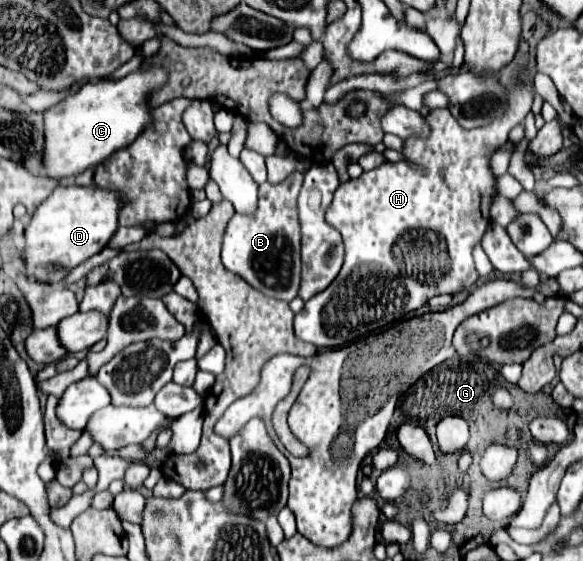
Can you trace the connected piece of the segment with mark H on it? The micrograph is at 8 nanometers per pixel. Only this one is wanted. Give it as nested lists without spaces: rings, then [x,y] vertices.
[[[520,73],[518,79],[516,79],[516,83],[514,83],[514,87],[510,87],[510,89],[506,89],[506,91],[508,91],[508,93],[506,93],[506,105],[508,105],[508,107],[506,107],[506,111],[504,111],[498,119],[494,119],[490,125],[466,131],[466,129],[462,129],[462,127],[456,123],[456,119],[450,115],[448,109],[436,109],[436,111],[432,111],[432,113],[426,115],[426,123],[428,123],[428,129],[430,129],[428,137],[408,137],[408,139],[404,141],[404,147],[402,147],[402,151],[400,151],[402,157],[404,157],[402,161],[398,161],[398,163],[386,161],[386,163],[382,163],[380,167],[376,167],[376,169],[372,169],[372,171],[368,171],[368,173],[362,173],[358,179],[350,179],[350,181],[342,183],[342,185],[336,189],[334,199],[332,199],[330,207],[326,209],[326,223],[332,225],[336,231],[340,231],[342,241],[344,241],[344,249],[346,249],[346,257],[344,257],[344,265],[342,265],[338,277],[336,277],[322,293],[318,293],[318,295],[314,295],[310,301],[306,301],[304,309],[294,317],[294,333],[296,333],[296,337],[298,337],[300,341],[312,343],[312,345],[316,345],[316,347],[342,347],[342,345],[348,345],[348,343],[352,343],[352,341],[358,341],[358,339],[370,335],[370,333],[382,331],[382,329],[388,327],[390,323],[400,321],[406,313],[416,311],[416,309],[420,309],[422,305],[426,305],[428,299],[432,299],[434,295],[456,295],[456,293],[460,293],[460,291],[464,291],[464,289],[470,289],[470,287],[478,281],[478,271],[474,269],[472,251],[474,251],[476,245],[482,245],[482,237],[486,235],[486,231],[488,231],[490,225],[492,225],[492,221],[490,221],[490,207],[492,207],[492,203],[494,203],[494,199],[496,199],[496,195],[498,195],[498,191],[496,191],[498,177],[494,175],[494,171],[492,171],[492,167],[490,167],[490,159],[492,159],[492,155],[496,153],[496,149],[500,149],[500,147],[508,141],[510,129],[512,129],[514,125],[522,123],[524,117],[526,117],[526,113],[528,113],[530,107],[532,107],[534,85],[532,85],[530,75],[528,75],[528,73]]]

